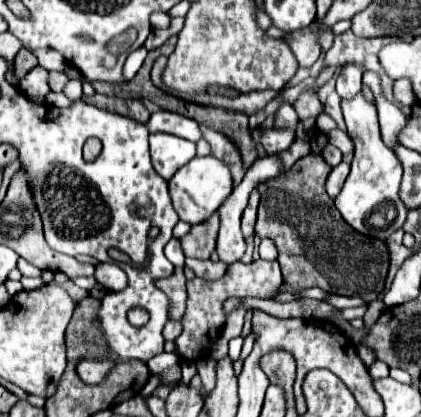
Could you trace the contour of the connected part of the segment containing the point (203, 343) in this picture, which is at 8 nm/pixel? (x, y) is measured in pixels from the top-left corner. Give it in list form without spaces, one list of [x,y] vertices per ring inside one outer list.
[[[257,260],[251,264],[229,264],[227,272],[219,280],[203,280],[203,278],[193,278],[187,282],[187,312],[181,320],[183,332],[177,336],[175,346],[177,346],[177,356],[187,362],[197,362],[201,358],[207,358],[213,344],[217,342],[223,326],[225,326],[225,308],[223,302],[231,296],[259,296],[259,298],[269,298],[271,292],[275,292],[283,284],[283,276],[279,270],[279,262],[267,262],[267,260]]]

